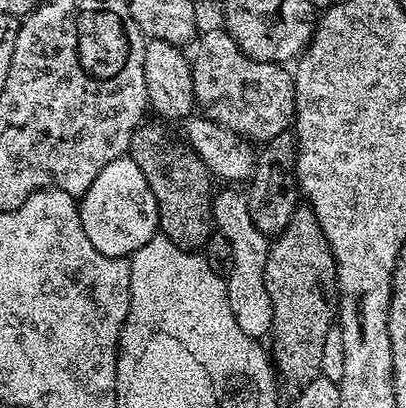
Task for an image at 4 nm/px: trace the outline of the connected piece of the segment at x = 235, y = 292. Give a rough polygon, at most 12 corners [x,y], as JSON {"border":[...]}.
{"border":[[222,188],[212,222],[230,245],[228,302],[240,328],[271,333],[270,251],[246,194]]}

